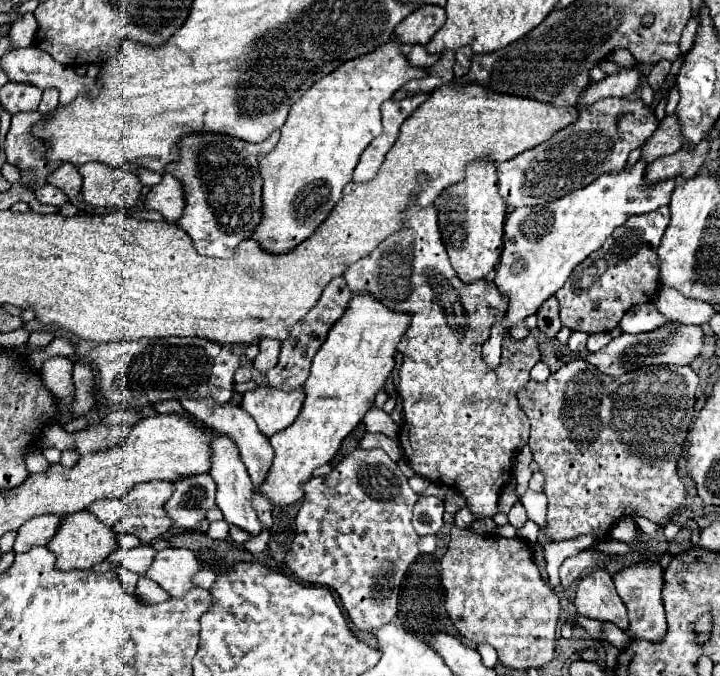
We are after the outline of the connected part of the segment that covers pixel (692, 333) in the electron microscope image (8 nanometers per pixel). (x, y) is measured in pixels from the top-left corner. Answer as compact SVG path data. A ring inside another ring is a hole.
M661 326L645 334L621 334L613 338L599 352L589 352L587 362L599 368L599 372L609 376L623 376L639 366L649 364L691 364L703 348L703 330L701 326Z

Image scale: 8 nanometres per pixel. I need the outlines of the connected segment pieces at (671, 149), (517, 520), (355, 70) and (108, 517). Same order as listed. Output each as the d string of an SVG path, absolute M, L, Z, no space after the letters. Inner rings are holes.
M669 114L663 118L663 122L659 124L659 128L655 130L655 134L645 142L643 146L643 154L641 158L645 158L647 162L653 162L659 156L665 154L675 154L677 150L681 150L683 146L683 134L679 128L679 120L675 114Z
M517 502L507 516L509 516L509 524L515 526L515 528L521 528L521 526L527 522L527 512L525 512L525 508L521 506L521 502Z
M393 40L387 46L381 46L373 54L365 54L363 58L355 58L345 62L325 78L317 80L303 98L295 100L289 110L289 118L281 128L281 138L275 148L259 156L259 172L263 176L263 212L261 222L251 234L257 244L269 254L287 254L295 250L303 240L307 240L319 224L329 216L341 198L343 186L351 180L353 170L359 162L361 152L369 146L369 142L383 132L379 106L389 100L405 82L411 78L423 78L423 68L413 68L407 62L407 56L399 54L399 42Z
M97 500L87 508L93 516L97 516L103 524L115 526L117 520L121 520L127 514L125 500Z

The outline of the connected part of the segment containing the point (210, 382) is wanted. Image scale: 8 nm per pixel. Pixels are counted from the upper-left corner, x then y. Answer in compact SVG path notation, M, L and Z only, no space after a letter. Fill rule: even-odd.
M141 338L135 342L109 342L97 346L89 360L99 368L99 392L109 408L153 408L155 402L169 398L205 398L211 394L219 404L233 396L233 374L241 366L237 354L227 346L203 338Z

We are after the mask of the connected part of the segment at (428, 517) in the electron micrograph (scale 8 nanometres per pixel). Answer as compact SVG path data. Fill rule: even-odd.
M419 496L413 508L413 528L419 536L437 534L443 524L443 500L435 496Z

